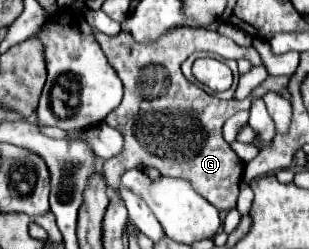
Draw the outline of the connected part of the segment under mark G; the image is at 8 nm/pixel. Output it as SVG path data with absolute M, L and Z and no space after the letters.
M205 27L167 29L163 37L149 45L137 43L133 35L125 31L115 37L103 35L99 31L95 31L95 35L99 37L109 63L117 69L117 75L125 87L121 105L105 117L105 123L119 129L125 141L123 151L103 163L103 177L107 185L115 189L115 185L119 185L121 173L145 163L157 167L161 175L187 179L193 189L219 211L235 209L243 165L235 151L227 145L227 141L223 141L221 127L231 115L249 109L253 99L263 97L267 91L281 91L283 87L287 87L291 75L267 77L259 87L253 89L253 93L245 101L221 101L215 95L209 95L197 85L189 83L181 73L181 63L191 53L202 51L224 59L244 58L252 65L261 65L260 55L252 46L241 47L229 37L223 37L217 31Z

